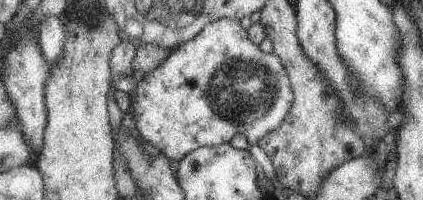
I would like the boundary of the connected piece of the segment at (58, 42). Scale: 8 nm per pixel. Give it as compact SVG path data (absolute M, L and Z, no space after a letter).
M46 16L37 30L45 58L50 64L58 63L64 57L66 43L66 20L64 17Z

